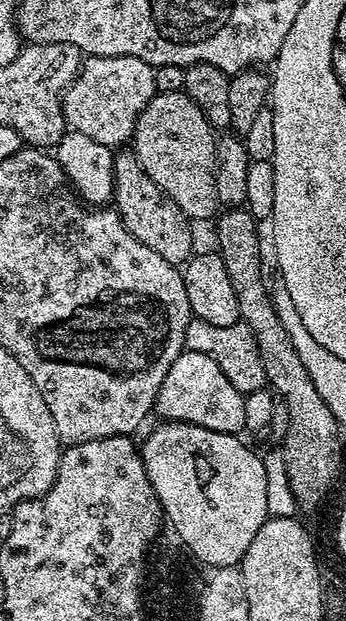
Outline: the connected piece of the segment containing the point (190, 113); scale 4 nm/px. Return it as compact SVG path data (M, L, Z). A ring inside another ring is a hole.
M184 90L154 94L147 108L143 108L137 118L131 139L133 155L139 160L139 164L143 164L143 172L147 172L147 176L151 176L151 180L155 180L159 188L163 188L167 197L179 204L179 208L190 220L209 217L212 219L218 213L219 199L215 188L216 147L217 138L213 126L207 116L203 116L199 104L195 104L195 100L191 100L191 96L187 96Z

